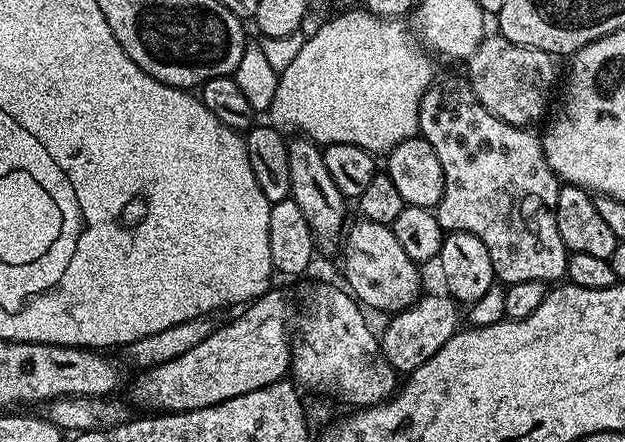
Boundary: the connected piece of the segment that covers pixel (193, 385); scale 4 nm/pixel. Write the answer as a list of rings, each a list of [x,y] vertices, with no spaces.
[[[269,290],[264,296],[250,301],[236,320],[220,323],[215,332],[209,334],[205,342],[193,346],[189,354],[181,354],[181,358],[173,358],[173,362],[136,375],[139,377],[131,388],[130,399],[147,408],[143,410],[158,410],[163,414],[192,412],[284,379],[291,367],[293,351],[291,304],[285,293],[275,291]]]

